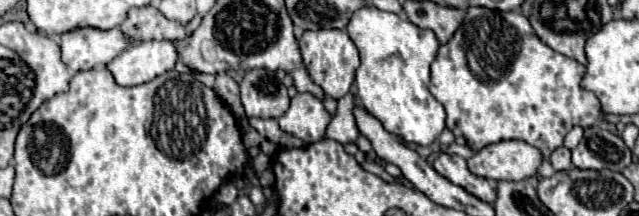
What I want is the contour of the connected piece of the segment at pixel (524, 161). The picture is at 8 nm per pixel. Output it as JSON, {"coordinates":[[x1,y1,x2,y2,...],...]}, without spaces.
{"coordinates":[[502,140,478,150,468,160,474,176,488,180,526,180,538,172,542,154,522,140]]}

